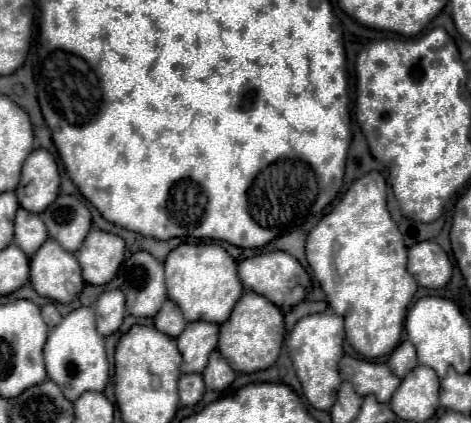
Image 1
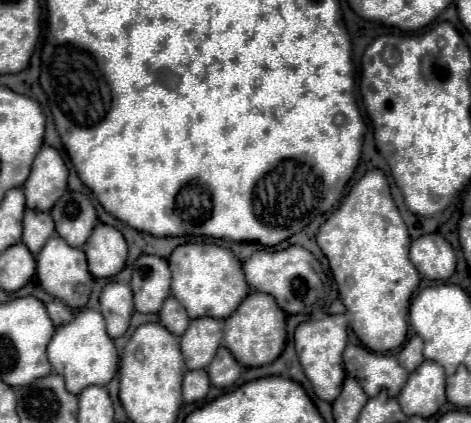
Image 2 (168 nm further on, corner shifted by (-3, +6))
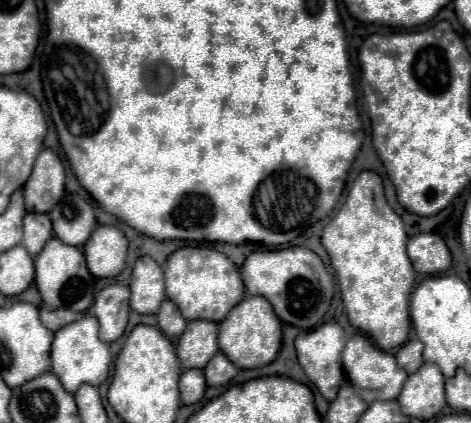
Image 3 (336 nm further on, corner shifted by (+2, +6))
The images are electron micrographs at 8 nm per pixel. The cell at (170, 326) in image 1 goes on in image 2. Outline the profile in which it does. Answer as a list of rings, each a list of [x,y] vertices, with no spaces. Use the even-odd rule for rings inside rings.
[[[170,296],[160,310],[160,324],[164,324],[174,336],[182,336],[188,328],[188,322],[190,318],[180,306],[180,302],[174,296]]]

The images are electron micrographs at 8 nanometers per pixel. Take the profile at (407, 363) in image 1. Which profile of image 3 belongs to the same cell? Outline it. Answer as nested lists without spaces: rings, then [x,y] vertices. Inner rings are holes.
[[[409,340],[407,344],[403,344],[403,346],[397,350],[397,364],[399,364],[407,374],[411,374],[411,372],[419,370],[421,364],[423,364],[421,352],[423,352],[421,340]]]

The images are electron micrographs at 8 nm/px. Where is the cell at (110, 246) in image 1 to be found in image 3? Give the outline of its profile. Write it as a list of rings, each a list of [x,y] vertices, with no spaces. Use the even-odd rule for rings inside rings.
[[[97,226],[85,244],[87,268],[97,278],[113,278],[125,268],[127,238],[115,226]]]

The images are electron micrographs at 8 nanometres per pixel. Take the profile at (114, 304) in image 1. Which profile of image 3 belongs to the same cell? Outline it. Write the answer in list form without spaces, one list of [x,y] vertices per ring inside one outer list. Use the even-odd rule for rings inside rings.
[[[125,284],[105,286],[93,302],[99,320],[99,338],[105,342],[117,340],[127,326],[129,318],[129,288]]]

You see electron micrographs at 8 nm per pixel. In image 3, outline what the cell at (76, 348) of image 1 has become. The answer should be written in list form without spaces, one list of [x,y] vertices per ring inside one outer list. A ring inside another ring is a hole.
[[[83,316],[81,320],[67,324],[55,332],[55,340],[51,348],[51,362],[53,362],[51,372],[61,380],[63,388],[67,388],[67,392],[71,394],[75,394],[81,384],[99,386],[107,380],[111,352],[109,352],[109,344],[99,340],[99,324],[95,324],[93,316]]]

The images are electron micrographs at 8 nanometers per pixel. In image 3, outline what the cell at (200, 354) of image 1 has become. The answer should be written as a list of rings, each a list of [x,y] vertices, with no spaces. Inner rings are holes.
[[[209,320],[189,322],[177,342],[177,356],[185,370],[205,368],[217,350],[217,324]]]

